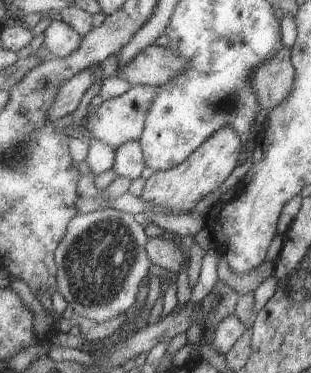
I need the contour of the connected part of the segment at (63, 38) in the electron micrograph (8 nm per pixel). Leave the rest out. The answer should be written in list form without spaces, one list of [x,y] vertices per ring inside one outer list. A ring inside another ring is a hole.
[[[57,16],[43,30],[42,46],[49,56],[62,57],[72,54],[80,46],[82,37]]]

